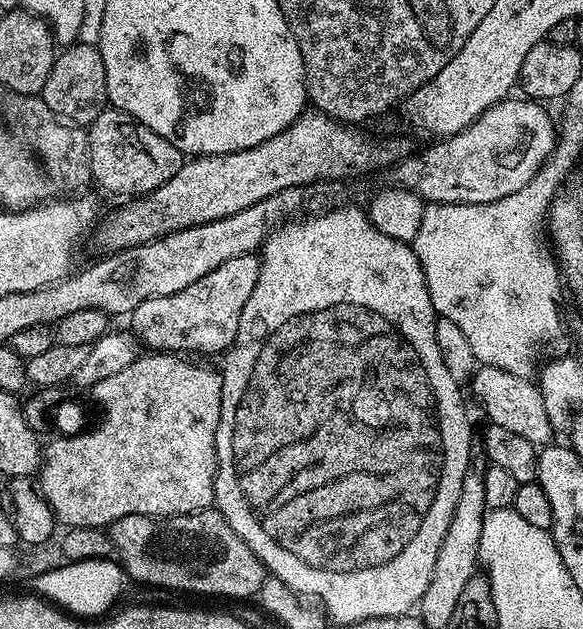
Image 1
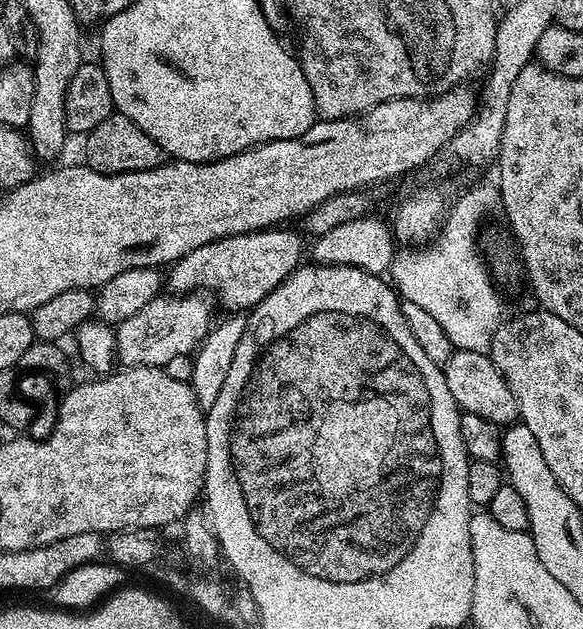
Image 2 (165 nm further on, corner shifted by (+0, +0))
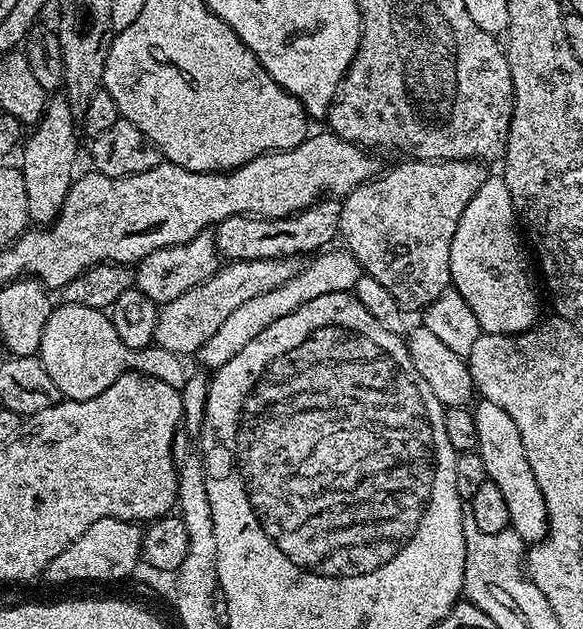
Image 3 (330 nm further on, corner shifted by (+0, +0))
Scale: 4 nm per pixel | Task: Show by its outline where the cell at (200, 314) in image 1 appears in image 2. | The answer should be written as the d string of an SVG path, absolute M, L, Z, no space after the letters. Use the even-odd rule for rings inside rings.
M273 226L271 228L266 228L258 232L239 232L236 236L227 236L226 238L222 238L221 240L215 240L214 242L210 242L206 246L198 246L198 250L190 250L190 254L186 254L183 256L182 259L177 260L175 264L171 265L167 269L166 272L166 284L168 287L168 284L173 293L176 294L192 294L195 293L197 290L204 290L200 288L213 288L214 291L216 291L216 300L215 303L219 305L221 304L222 307L225 309L223 310L225 313L228 314L244 314L247 313L249 310L256 307L257 304L260 304L262 302L262 298L266 298L270 293L272 293L275 288L278 287L281 282L283 282L288 275L291 274L291 272L295 272L297 268L301 267L302 259L300 260L300 255L305 255L306 252L306 244L304 248L304 244L302 241L300 241L301 233L299 231L291 232L291 227L288 226Z

